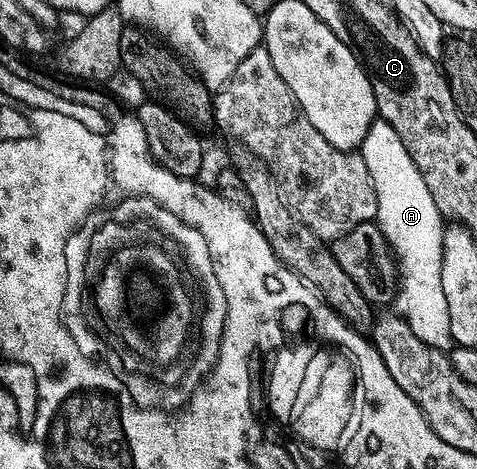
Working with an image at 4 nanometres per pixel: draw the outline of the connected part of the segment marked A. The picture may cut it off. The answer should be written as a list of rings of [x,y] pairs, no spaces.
[[[376,120],[371,123],[369,132],[363,138],[361,153],[365,160],[365,168],[369,168],[369,176],[373,180],[373,188],[377,192],[377,224],[387,237],[395,257],[399,263],[399,292],[395,296],[393,310],[404,318],[413,328],[417,336],[421,336],[425,344],[444,352],[454,347],[455,337],[449,332],[449,304],[445,300],[445,288],[441,288],[441,260],[443,259],[443,231],[445,218],[439,213],[433,200],[433,192],[429,192],[429,184],[417,172],[417,164],[409,156],[405,144],[401,144],[401,136],[393,132],[388,122]]]

